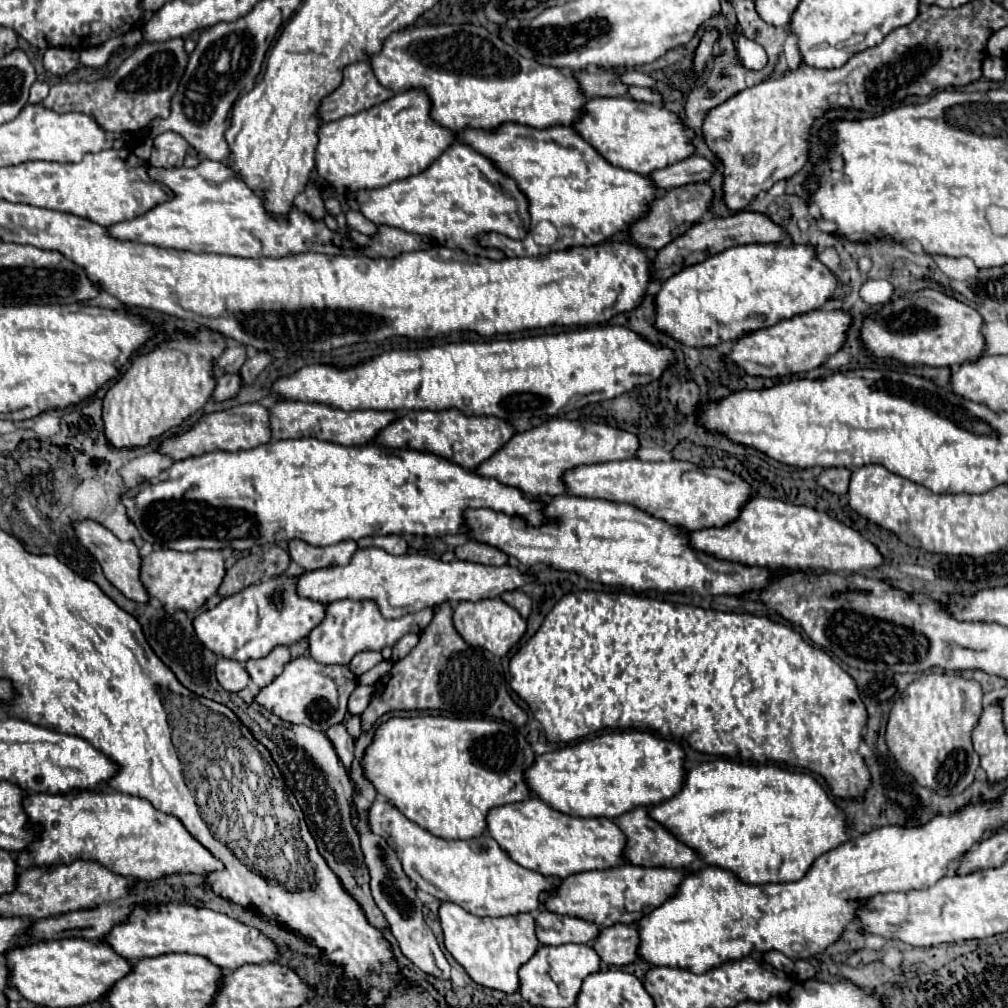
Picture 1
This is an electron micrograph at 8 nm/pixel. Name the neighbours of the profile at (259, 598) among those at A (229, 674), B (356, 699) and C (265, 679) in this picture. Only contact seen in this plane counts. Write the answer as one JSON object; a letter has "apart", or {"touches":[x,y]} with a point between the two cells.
{"A":{"touches":[238,661]},"B":"apart","C":{"touches":[268,654]}}

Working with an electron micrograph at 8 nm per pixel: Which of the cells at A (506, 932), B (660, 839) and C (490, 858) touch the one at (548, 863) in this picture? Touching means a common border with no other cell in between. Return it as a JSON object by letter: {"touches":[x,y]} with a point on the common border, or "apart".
{"A":"apart","B":{"touches":[626,839]},"C":{"touches":[516,861]}}

